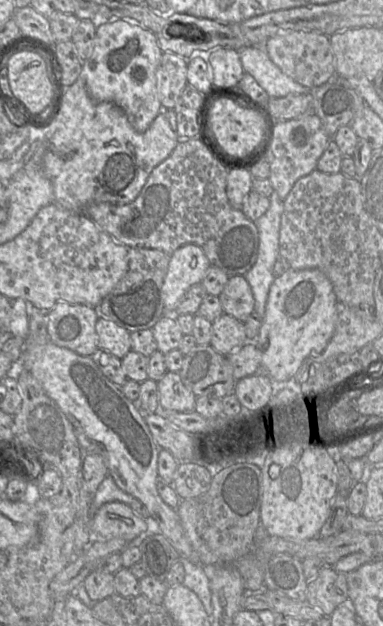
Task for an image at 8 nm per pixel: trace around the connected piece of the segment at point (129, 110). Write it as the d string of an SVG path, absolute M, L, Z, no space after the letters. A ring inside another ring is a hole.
M123 19L97 22L92 52L90 57L83 62L81 78L84 79L87 91L94 101L115 104L125 113L133 129L143 133L163 111L157 91L157 69L162 54L156 36L139 24Z

